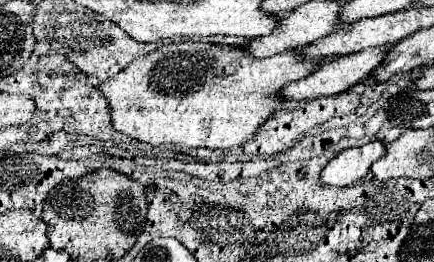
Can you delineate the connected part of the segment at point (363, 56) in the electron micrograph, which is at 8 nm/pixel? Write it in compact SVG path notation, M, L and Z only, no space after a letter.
M380 45L380 47L368 47L364 51L358 51L358 53L352 53L352 55L344 55L344 57L338 57L330 63L324 63L316 73L292 83L292 85L286 85L286 89L282 89L284 97L286 99L312 99L312 97L320 97L320 95L334 95L334 93L342 93L346 89L350 89L352 85L360 83L362 79L366 79L376 67L380 67L380 63L384 63L386 55L390 53L392 45Z

